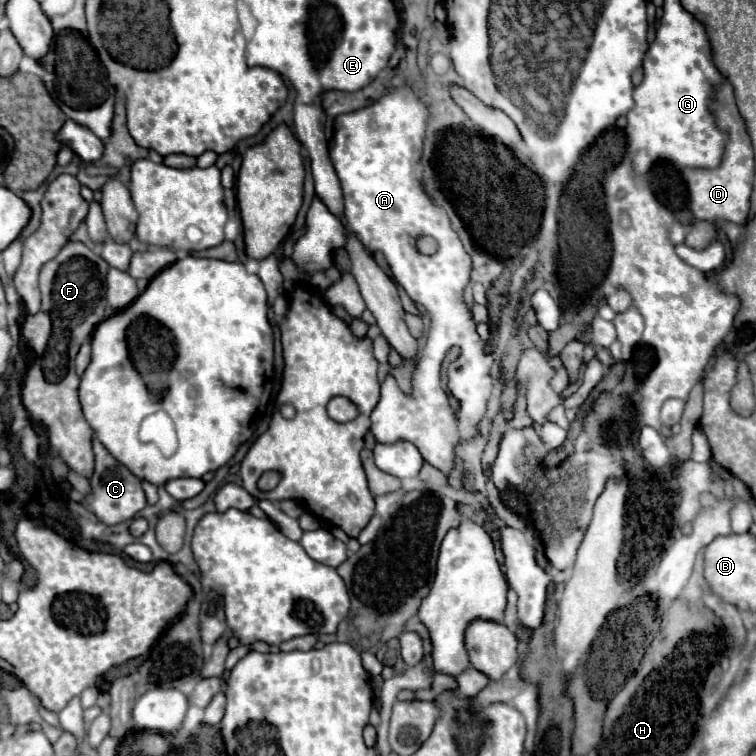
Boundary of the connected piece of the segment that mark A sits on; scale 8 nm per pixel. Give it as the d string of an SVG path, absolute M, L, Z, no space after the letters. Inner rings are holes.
M398 88L374 102L370 108L336 118L330 160L344 194L346 228L354 230L370 252L380 250L386 256L396 284L400 284L412 300L420 302L432 318L432 328L426 334L426 346L416 358L412 394L404 396L396 380L386 376L382 382L380 402L370 414L372 434L384 444L392 444L396 440L412 442L426 462L448 474L454 466L454 444L462 438L474 438L474 426L482 414L470 418L470 414L460 416L452 410L440 381L442 360L452 346L470 350L480 338L476 334L472 314L462 302L464 286L470 280L470 256L464 252L462 242L450 228L446 212L426 196L420 182L426 118L426 104L422 104L410 88ZM418 236L436 238L438 252L432 256L420 254L414 244Z

